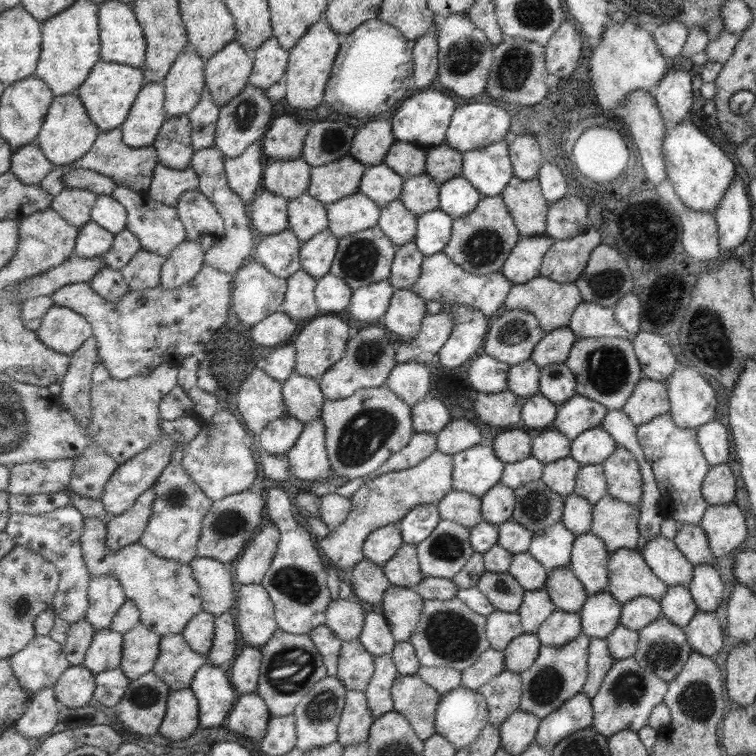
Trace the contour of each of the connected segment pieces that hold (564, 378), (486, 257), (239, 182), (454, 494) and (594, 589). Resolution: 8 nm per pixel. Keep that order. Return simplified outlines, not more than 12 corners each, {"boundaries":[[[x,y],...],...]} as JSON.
{"boundaries":[[[565,363],[540,368],[539,393],[559,405],[576,394]],[[502,195],[454,219],[445,252],[491,274],[522,237]],[[262,143],[225,164],[229,186],[249,202],[263,184]],[[453,489],[437,505],[470,529],[484,520],[482,497]],[[575,536],[568,568],[587,596],[607,590],[608,551]]]}

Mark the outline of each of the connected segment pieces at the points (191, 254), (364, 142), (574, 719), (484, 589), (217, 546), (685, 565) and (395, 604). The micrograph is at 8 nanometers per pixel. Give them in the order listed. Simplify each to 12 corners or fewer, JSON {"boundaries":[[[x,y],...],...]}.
{"boundaries":[[[194,240],[167,257],[160,286],[177,288],[203,268],[206,252]],[[392,121],[356,132],[351,155],[365,166],[384,163],[396,143]],[[579,692],[541,719],[535,741],[550,753],[591,723]],[[487,570],[478,589],[493,606],[518,612],[527,593],[512,574]],[[255,490],[214,501],[198,556],[231,563],[262,526]],[[658,534],[637,550],[659,580],[688,586],[692,566]],[[391,586],[382,612],[397,641],[410,642],[425,599]]]}

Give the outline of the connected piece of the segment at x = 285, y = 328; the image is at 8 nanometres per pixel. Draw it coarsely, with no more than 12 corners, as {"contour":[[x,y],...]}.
{"contour":[[274,313],[251,328],[258,346],[283,346],[297,332],[289,315]]}

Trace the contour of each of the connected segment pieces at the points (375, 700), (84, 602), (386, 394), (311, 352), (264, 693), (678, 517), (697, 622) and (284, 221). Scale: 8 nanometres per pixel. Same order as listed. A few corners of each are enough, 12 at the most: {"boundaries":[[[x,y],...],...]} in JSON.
{"boundaries":[[[392,655],[376,656],[365,692],[375,720],[394,710],[400,675]],[[71,504],[47,514],[10,513],[17,545],[60,570],[52,609],[86,618],[93,576],[81,552],[84,514]],[[386,385],[325,401],[336,476],[363,478],[417,433]],[[321,314],[298,334],[296,372],[319,380],[344,357],[351,326]],[[278,628],[257,692],[293,715],[328,674],[310,633]],[[666,412],[636,426],[643,459],[678,528],[698,525],[710,465],[695,429]],[[699,610],[681,629],[692,651],[714,658],[721,627]],[[264,188],[251,205],[263,236],[290,228],[289,199]]]}

